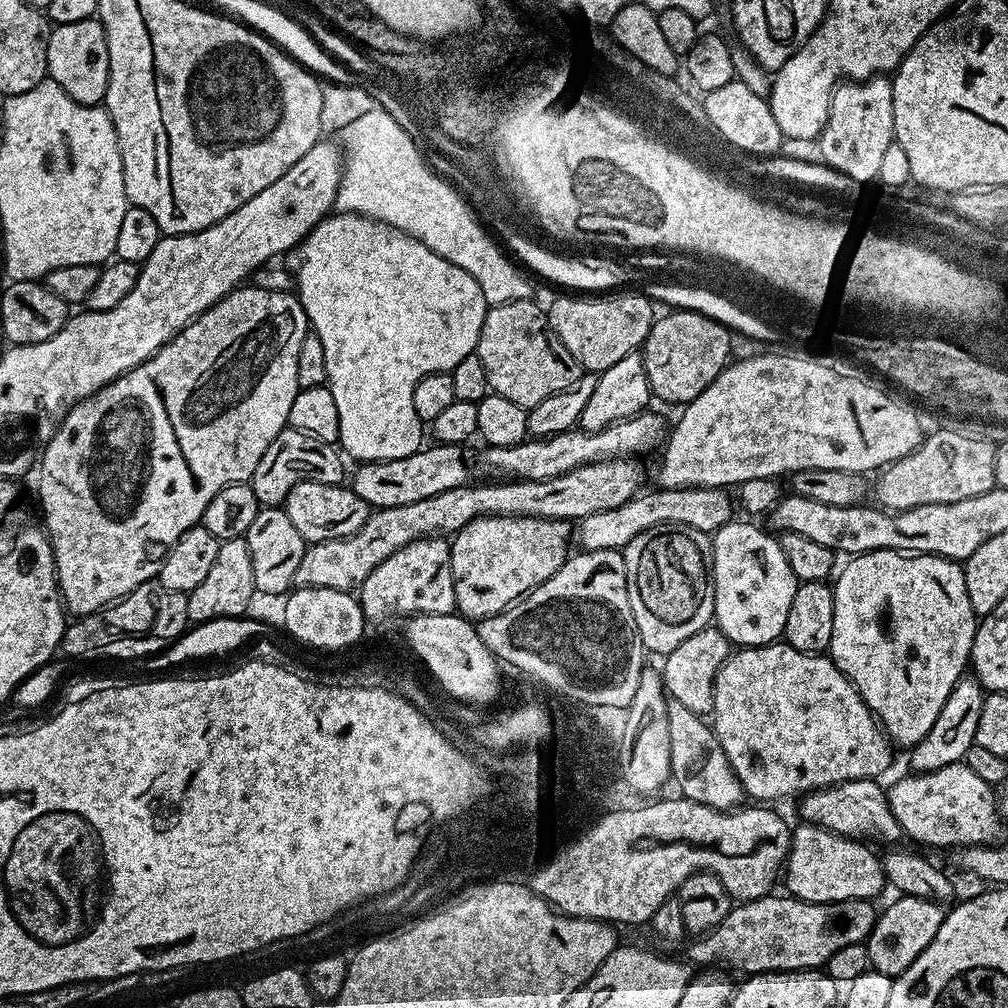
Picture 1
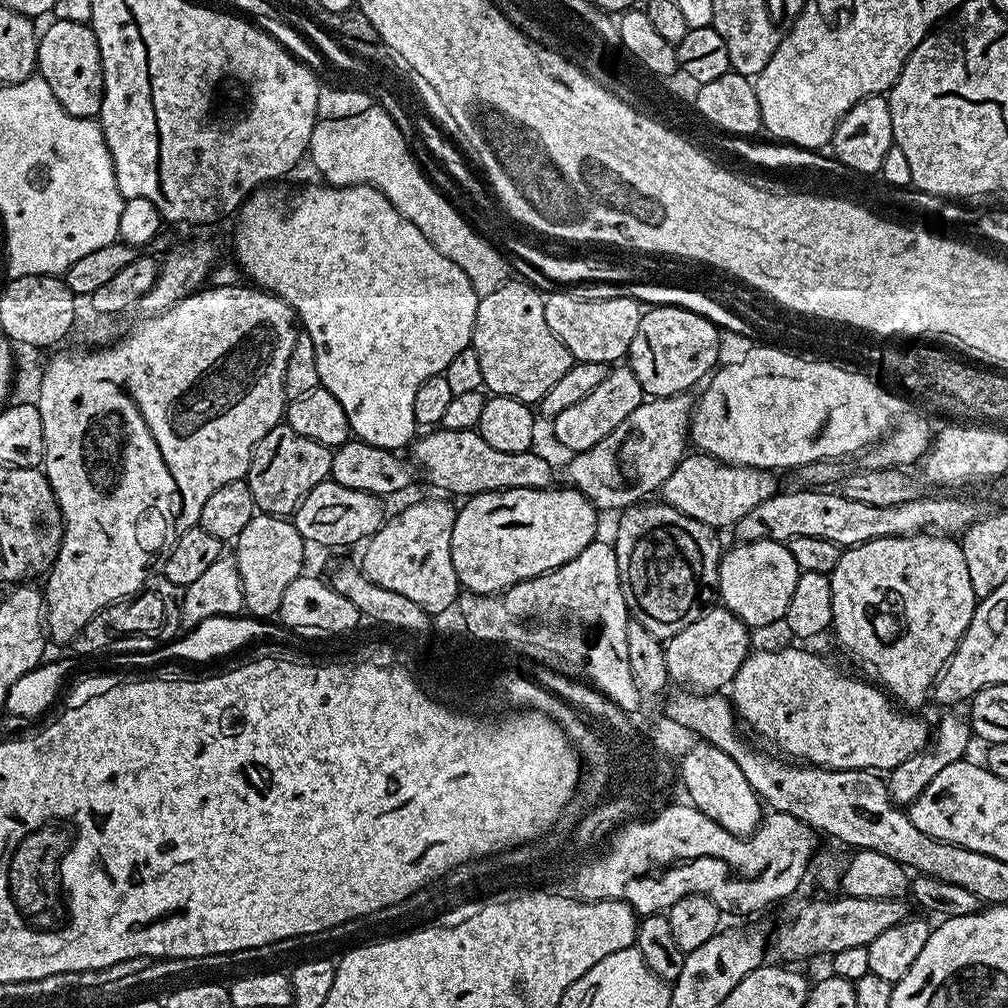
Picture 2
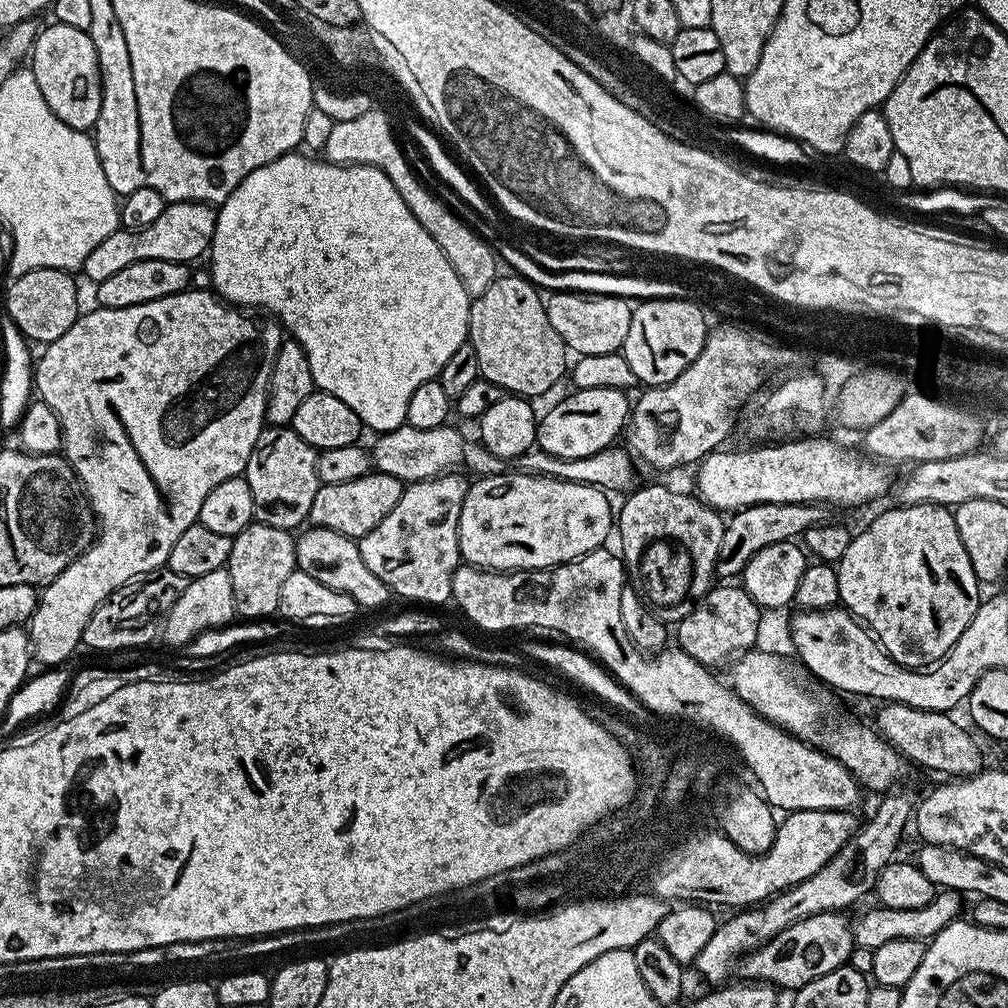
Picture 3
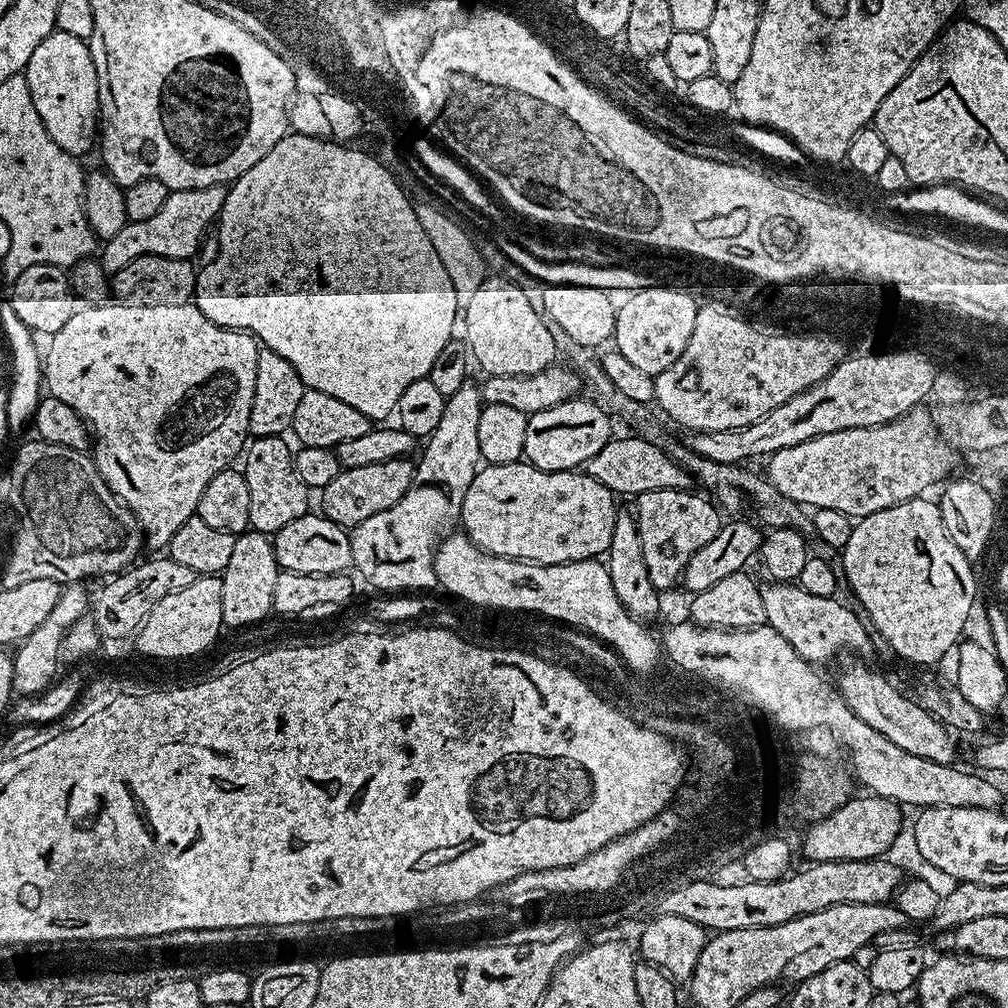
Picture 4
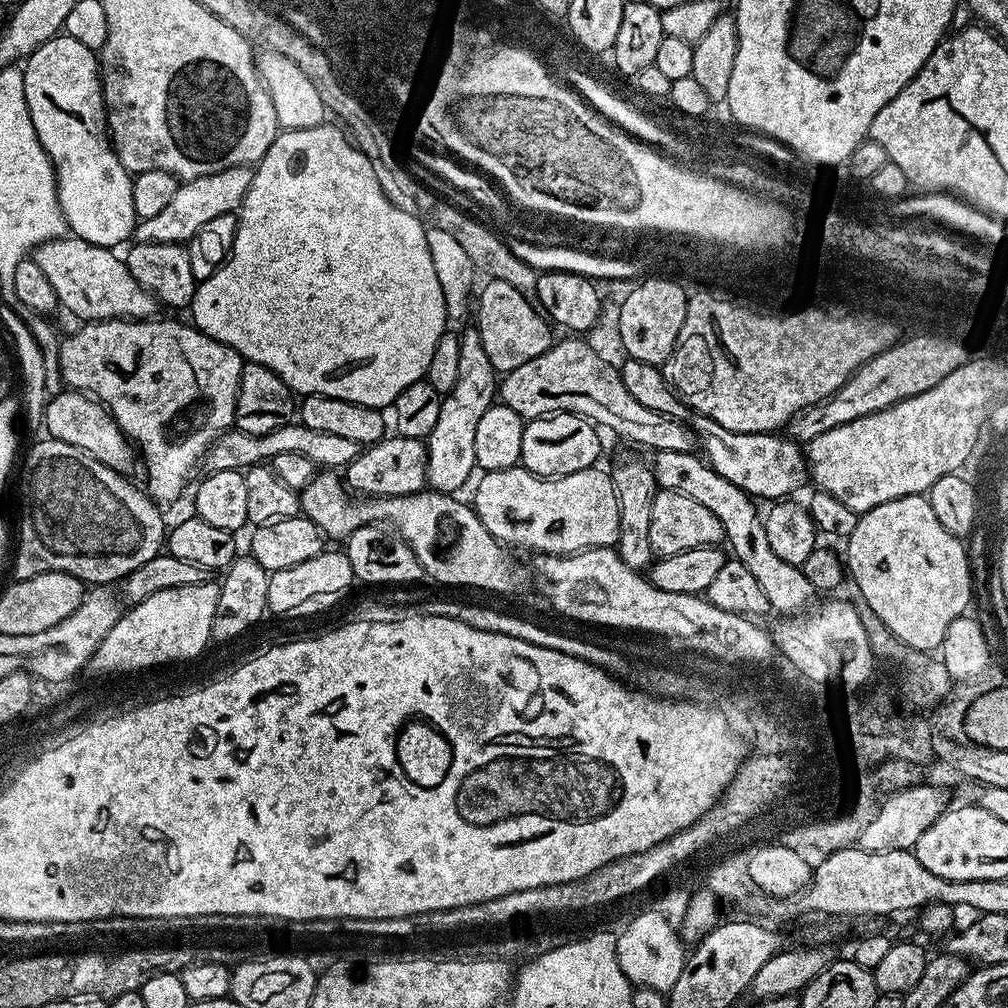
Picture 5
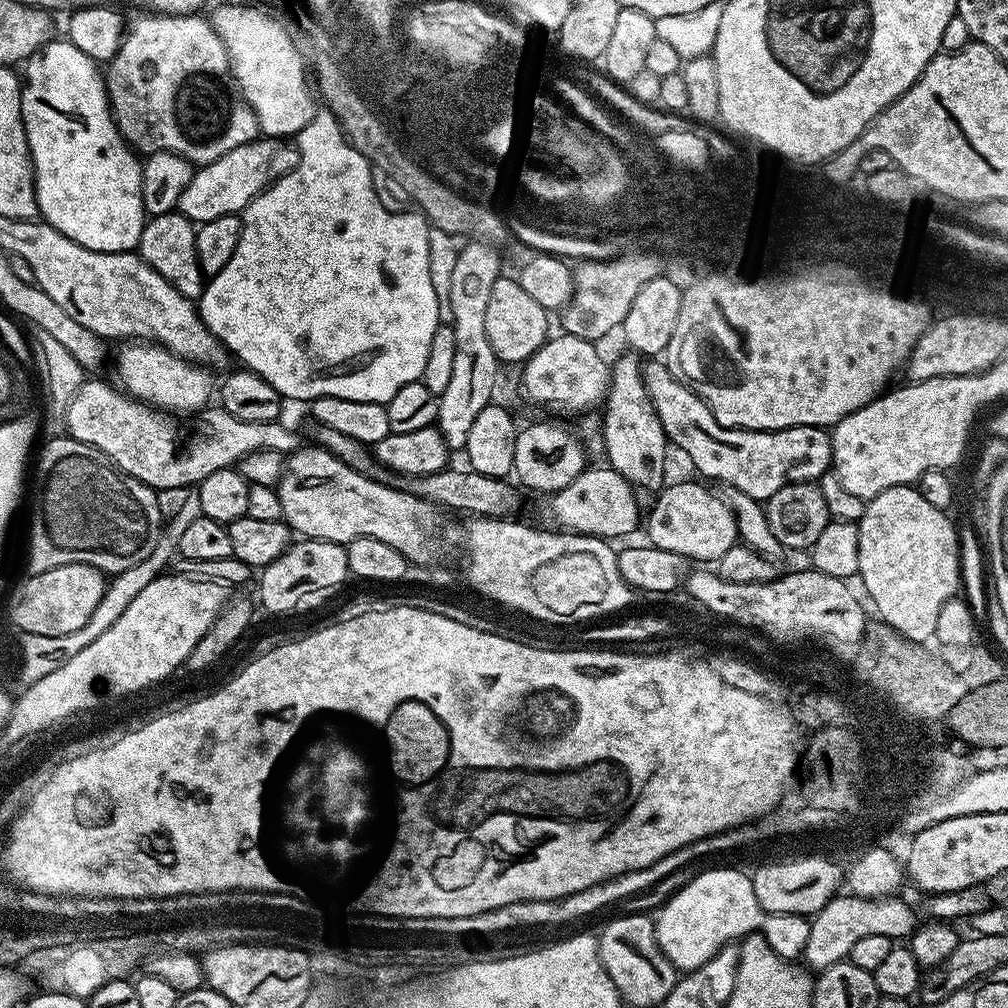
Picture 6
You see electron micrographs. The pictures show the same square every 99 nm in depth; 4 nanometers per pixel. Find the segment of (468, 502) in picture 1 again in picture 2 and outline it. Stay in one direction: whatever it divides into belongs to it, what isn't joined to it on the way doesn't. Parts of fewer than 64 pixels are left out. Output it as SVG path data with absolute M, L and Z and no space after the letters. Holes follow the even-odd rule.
M688 394L645 399L604 443L590 452L578 452L571 457L568 464L571 485L600 512L621 512L645 501L652 492L659 491L670 474L674 474L689 451L693 411L694 400Z

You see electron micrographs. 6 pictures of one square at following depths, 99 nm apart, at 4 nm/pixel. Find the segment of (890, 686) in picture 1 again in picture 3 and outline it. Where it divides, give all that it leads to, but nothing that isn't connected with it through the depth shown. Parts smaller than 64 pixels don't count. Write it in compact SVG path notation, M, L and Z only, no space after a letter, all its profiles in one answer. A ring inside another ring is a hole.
M943 504L888 506L853 535L835 569L840 604L870 630L880 647L903 668L924 670L943 660L954 642L962 638L962 630L970 626L970 618L974 618L982 599L982 585L976 579L974 566L970 566L966 546L962 546L956 517Z

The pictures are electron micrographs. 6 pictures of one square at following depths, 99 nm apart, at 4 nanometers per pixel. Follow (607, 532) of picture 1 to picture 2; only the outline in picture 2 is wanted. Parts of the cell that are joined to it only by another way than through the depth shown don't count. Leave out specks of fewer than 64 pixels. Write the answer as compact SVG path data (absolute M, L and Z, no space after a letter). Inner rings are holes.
M703 454L685 455L680 465L666 478L659 488L663 503L674 506L682 514L690 518L698 518L706 526L717 530L731 529L739 520L746 518L758 502L766 502L766 498L776 495L778 485L771 471L763 468L743 468L737 464L723 464L712 456Z

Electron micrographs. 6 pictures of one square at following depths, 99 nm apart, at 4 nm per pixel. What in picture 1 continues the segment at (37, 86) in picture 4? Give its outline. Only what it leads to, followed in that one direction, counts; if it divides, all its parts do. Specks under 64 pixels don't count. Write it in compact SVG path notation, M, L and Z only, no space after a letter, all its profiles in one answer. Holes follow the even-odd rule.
M99 19L55 25L48 34L48 76L79 104L103 105L110 78L110 54Z

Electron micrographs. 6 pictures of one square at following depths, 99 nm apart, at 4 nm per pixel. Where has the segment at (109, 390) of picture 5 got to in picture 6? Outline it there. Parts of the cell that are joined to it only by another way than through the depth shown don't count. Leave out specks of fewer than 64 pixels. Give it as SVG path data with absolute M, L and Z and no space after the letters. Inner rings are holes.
M128 342L123 345L120 353L115 353L116 380L115 383L133 400L141 401L149 406L155 406L165 413L193 412L199 413L209 407L214 396L213 373L207 367L193 364L175 356L170 350L161 348L151 342Z

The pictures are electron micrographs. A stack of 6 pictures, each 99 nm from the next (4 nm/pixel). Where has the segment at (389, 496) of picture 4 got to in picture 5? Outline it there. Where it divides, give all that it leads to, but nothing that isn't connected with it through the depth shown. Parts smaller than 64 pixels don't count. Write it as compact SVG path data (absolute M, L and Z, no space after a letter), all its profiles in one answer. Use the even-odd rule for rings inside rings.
M395 434L385 435L376 444L369 444L343 469L343 479L353 493L364 498L405 496L425 491L428 482L428 446L424 440Z

